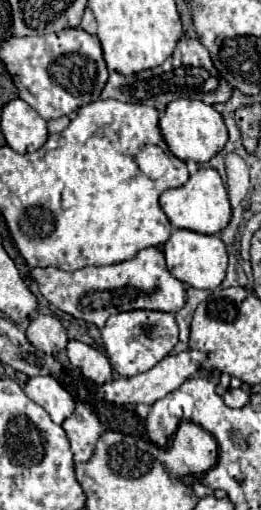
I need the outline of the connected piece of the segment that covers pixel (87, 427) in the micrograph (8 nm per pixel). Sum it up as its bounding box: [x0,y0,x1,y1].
[63,404,103,462]

